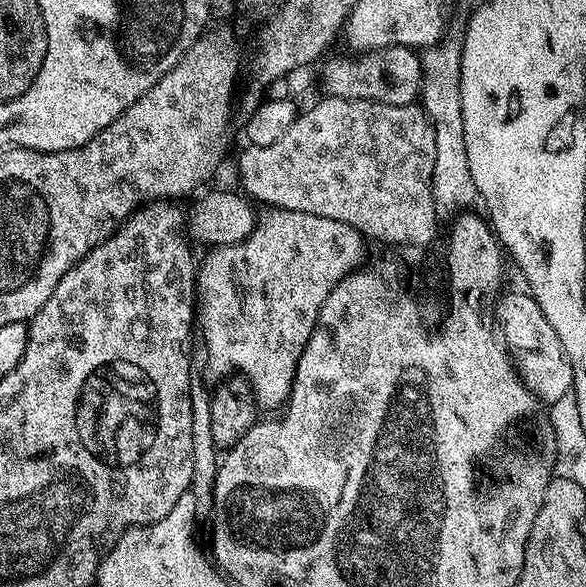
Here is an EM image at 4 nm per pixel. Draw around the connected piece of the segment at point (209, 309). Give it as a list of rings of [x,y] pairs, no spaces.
[[[275,208],[266,211],[266,216],[253,229],[253,233],[247,237],[243,244],[226,244],[212,249],[210,256],[206,258],[205,265],[200,265],[199,277],[196,279],[196,287],[199,289],[199,336],[205,339],[203,349],[206,354],[206,366],[210,373],[214,372],[217,378],[229,378],[236,374],[238,377],[248,380],[257,396],[258,405],[262,409],[280,409],[289,399],[289,391],[293,385],[293,375],[297,369],[299,358],[311,338],[313,328],[317,324],[317,316],[321,313],[323,302],[335,290],[340,280],[344,280],[351,272],[358,271],[362,267],[361,259],[365,256],[366,237],[356,232],[349,224],[344,224],[331,218],[312,216],[306,212],[288,212],[285,208]]]

